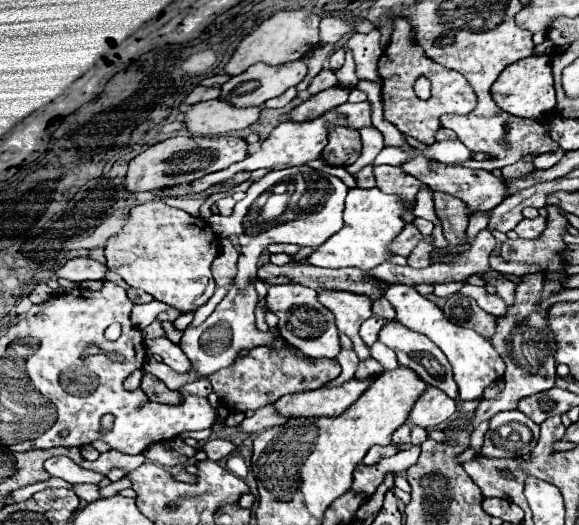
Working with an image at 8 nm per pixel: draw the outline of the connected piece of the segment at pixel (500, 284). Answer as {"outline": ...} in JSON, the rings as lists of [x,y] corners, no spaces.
{"outline":[[[488,278],[488,286],[494,286],[496,290],[500,290],[500,294],[498,294],[498,296],[500,296],[508,306],[512,306],[512,302],[514,302],[514,284],[512,284],[512,282]]]}

